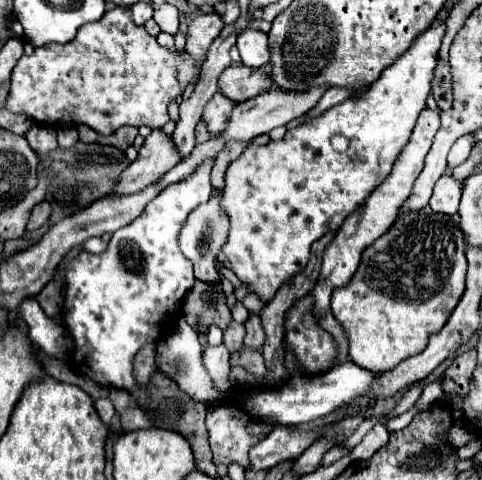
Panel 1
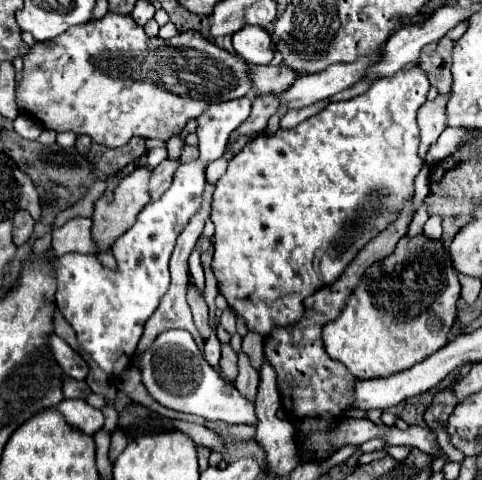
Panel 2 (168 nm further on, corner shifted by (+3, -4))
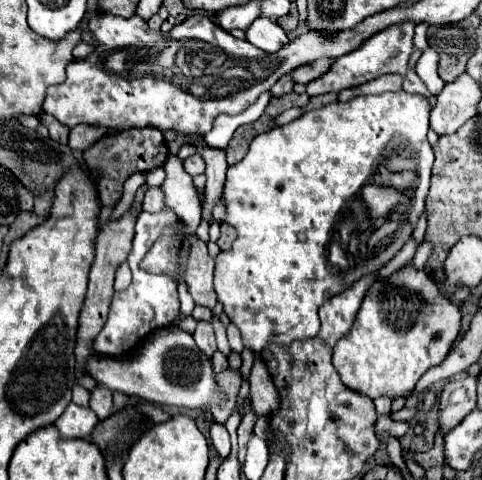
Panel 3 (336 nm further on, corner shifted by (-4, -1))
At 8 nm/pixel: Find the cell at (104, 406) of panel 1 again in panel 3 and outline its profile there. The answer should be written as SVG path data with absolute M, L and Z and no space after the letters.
M70 402L64 414L54 424L64 438L88 438L98 424L98 416L90 408Z

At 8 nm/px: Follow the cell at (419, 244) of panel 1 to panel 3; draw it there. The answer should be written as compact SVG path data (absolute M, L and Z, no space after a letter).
M404 266L396 270L392 276L388 276L382 282L374 282L368 294L364 296L364 302L360 306L360 312L352 324L352 328L336 342L334 346L334 356L332 364L338 370L342 382L354 390L364 392L372 400L386 394L390 398L398 396L408 396L420 376L432 368L438 366L446 360L452 342L456 340L460 332L460 320L462 320L462 310L458 304L454 304L444 292L440 290L438 282L434 280L432 272L428 268L414 268L414 266Z

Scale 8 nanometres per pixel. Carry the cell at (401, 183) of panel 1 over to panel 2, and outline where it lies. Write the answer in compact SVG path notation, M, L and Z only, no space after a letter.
M437 95L433 101L427 101L417 115L417 123L421 129L421 145L419 145L419 155L425 159L425 151L439 139L439 135L447 129L447 117L445 117L445 107L447 107L449 95Z

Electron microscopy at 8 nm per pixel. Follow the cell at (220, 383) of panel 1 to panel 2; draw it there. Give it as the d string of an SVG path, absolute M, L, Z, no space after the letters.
M211 335L207 341L205 341L205 347L203 347L203 355L207 359L207 363L211 367L217 367L219 365L219 357L221 357L221 343L215 335Z

